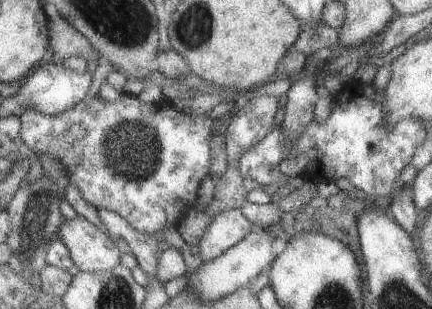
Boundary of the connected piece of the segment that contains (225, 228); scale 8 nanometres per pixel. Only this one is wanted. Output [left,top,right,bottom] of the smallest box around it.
[196,208,252,263]

